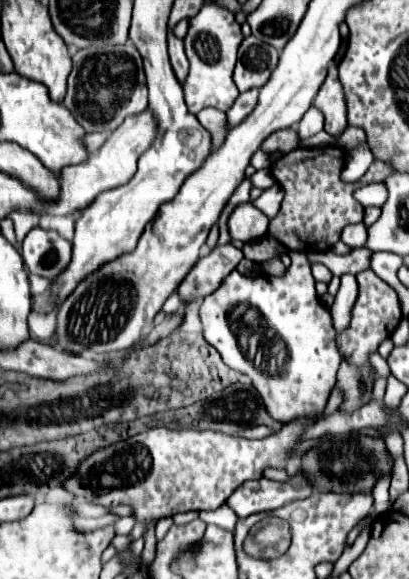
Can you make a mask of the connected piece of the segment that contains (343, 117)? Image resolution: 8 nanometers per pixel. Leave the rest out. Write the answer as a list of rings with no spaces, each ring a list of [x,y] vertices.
[[[335,65],[329,67],[327,79],[315,97],[315,107],[325,117],[325,131],[327,133],[339,135],[347,127],[347,103],[345,103],[343,85],[337,77]]]

